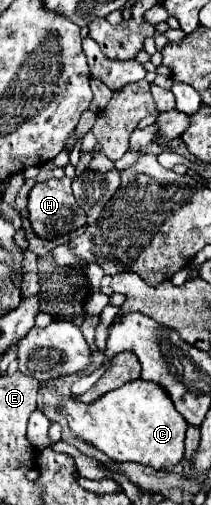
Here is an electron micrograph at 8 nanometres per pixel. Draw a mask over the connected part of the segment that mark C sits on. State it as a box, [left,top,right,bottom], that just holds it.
[59,382,187,470]

